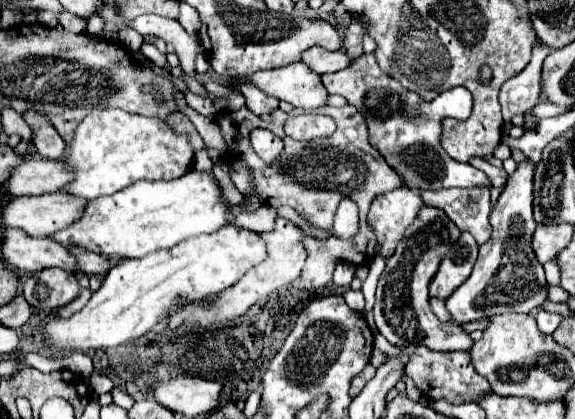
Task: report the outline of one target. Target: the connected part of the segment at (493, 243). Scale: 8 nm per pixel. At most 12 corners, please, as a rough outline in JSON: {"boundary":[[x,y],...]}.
{"boundary":[[533,172],[509,176],[471,276],[445,300],[453,324],[535,312]]}

